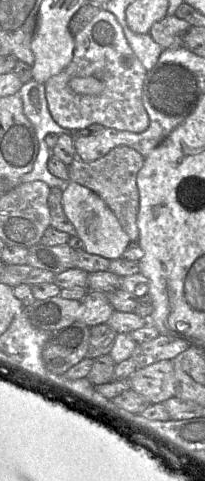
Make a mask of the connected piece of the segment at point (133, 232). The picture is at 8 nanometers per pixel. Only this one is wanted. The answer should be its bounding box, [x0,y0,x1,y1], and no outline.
[68,146,145,242]

